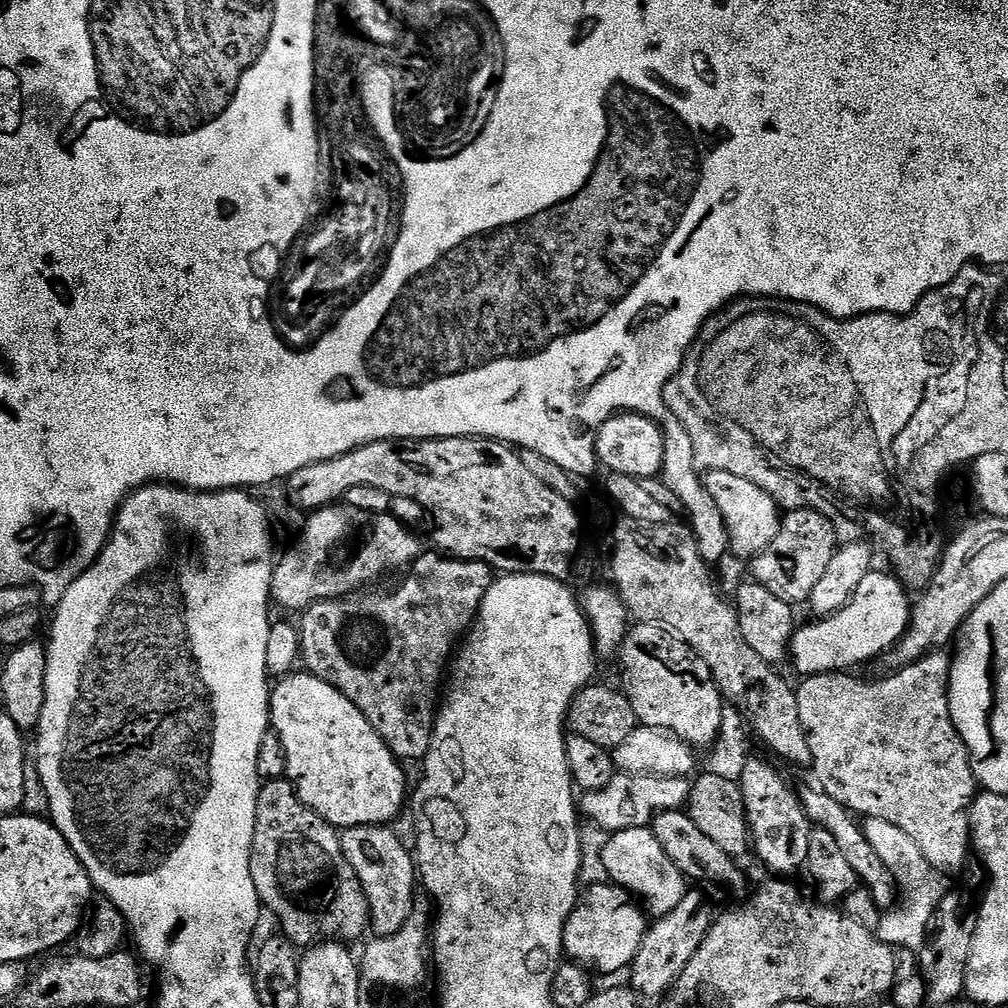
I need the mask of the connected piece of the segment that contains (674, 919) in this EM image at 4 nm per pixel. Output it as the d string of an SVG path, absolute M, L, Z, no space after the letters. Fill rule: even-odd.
M685 891L682 902L678 902L678 906L670 910L670 914L659 917L642 938L642 946L638 946L638 952L634 954L630 965L632 991L644 998L664 996L668 991L671 993L682 970L690 966L690 958L698 954L698 946L702 946L702 942L708 937L713 919L711 902L700 892Z

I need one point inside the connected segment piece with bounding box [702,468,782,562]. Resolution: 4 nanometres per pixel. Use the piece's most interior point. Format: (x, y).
(752, 517)

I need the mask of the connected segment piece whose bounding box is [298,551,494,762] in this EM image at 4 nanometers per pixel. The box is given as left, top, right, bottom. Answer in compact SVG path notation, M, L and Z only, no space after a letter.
M425 551L417 560L413 560L406 572L408 577L393 592L361 590L350 596L342 596L339 600L319 600L317 604L307 609L299 617L299 619L301 618L300 622L298 621L300 656L302 657L303 667L311 675L318 677L319 680L325 680L327 684L334 686L346 698L350 698L350 702L354 702L354 706L358 706L358 710L368 719L370 726L374 726L374 730L386 742L386 746L391 750L392 755L404 762L407 762L407 760L420 762L428 754L428 748L432 744L432 730L434 727L433 713L431 711L428 713L428 696L434 695L436 683L440 679L442 679L441 681L445 679L446 669L450 664L450 657L453 655L458 641L471 629L472 621L475 620L482 604L482 598L486 596L486 590L492 585L494 579L493 569L489 568L482 560L458 560L449 558L444 554L437 554L435 551L433 552Z

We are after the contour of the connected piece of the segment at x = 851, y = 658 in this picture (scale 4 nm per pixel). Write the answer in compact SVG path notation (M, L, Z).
M879 570L869 572L843 609L812 624L801 625L792 634L790 656L799 675L852 670L855 664L864 664L891 651L904 636L911 616L912 604L905 594L907 589L896 576Z

